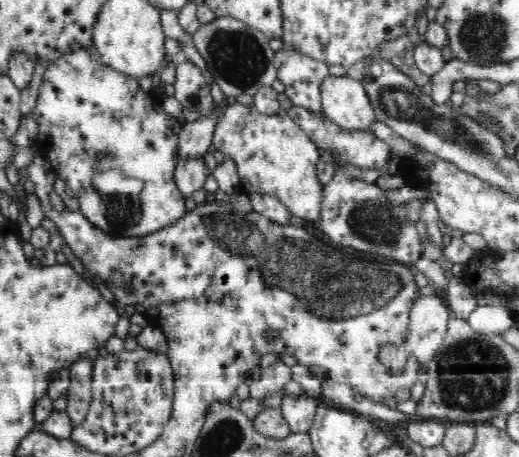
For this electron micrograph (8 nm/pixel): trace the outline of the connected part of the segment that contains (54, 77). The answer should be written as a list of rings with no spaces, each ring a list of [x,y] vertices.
[[[84,47],[70,51],[70,53],[64,53],[62,57],[54,59],[48,65],[48,69],[44,73],[43,85],[40,87],[37,101],[31,113],[32,119],[38,124],[39,131],[33,148],[45,156],[52,164],[52,169],[57,174],[57,177],[65,181],[70,193],[78,199],[79,211],[90,221],[91,225],[94,225],[114,238],[144,237],[145,235],[150,235],[150,233],[156,233],[158,229],[164,229],[168,225],[179,221],[183,216],[186,216],[186,199],[177,188],[173,176],[177,163],[180,161],[179,157],[177,157],[179,154],[177,153],[178,137],[173,134],[173,129],[177,129],[176,127],[180,131],[178,119],[165,112],[154,93],[145,93],[142,91],[139,81],[136,78],[126,76],[108,67],[101,60],[101,55],[94,47],[88,47],[88,49]]]

